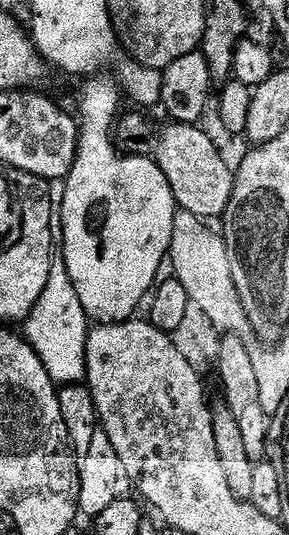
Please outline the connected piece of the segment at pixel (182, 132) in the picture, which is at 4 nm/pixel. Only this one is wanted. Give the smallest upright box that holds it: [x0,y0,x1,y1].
[153,123,235,218]

